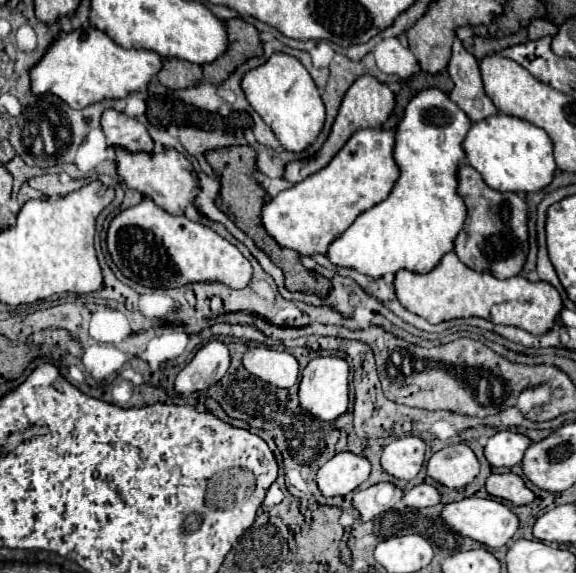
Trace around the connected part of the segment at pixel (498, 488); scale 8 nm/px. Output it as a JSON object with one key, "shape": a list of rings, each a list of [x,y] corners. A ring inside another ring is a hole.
{"shape":[[[512,473],[490,475],[486,479],[486,491],[492,497],[500,497],[510,501],[512,505],[528,505],[534,501],[534,493],[526,487],[526,483]]]}

